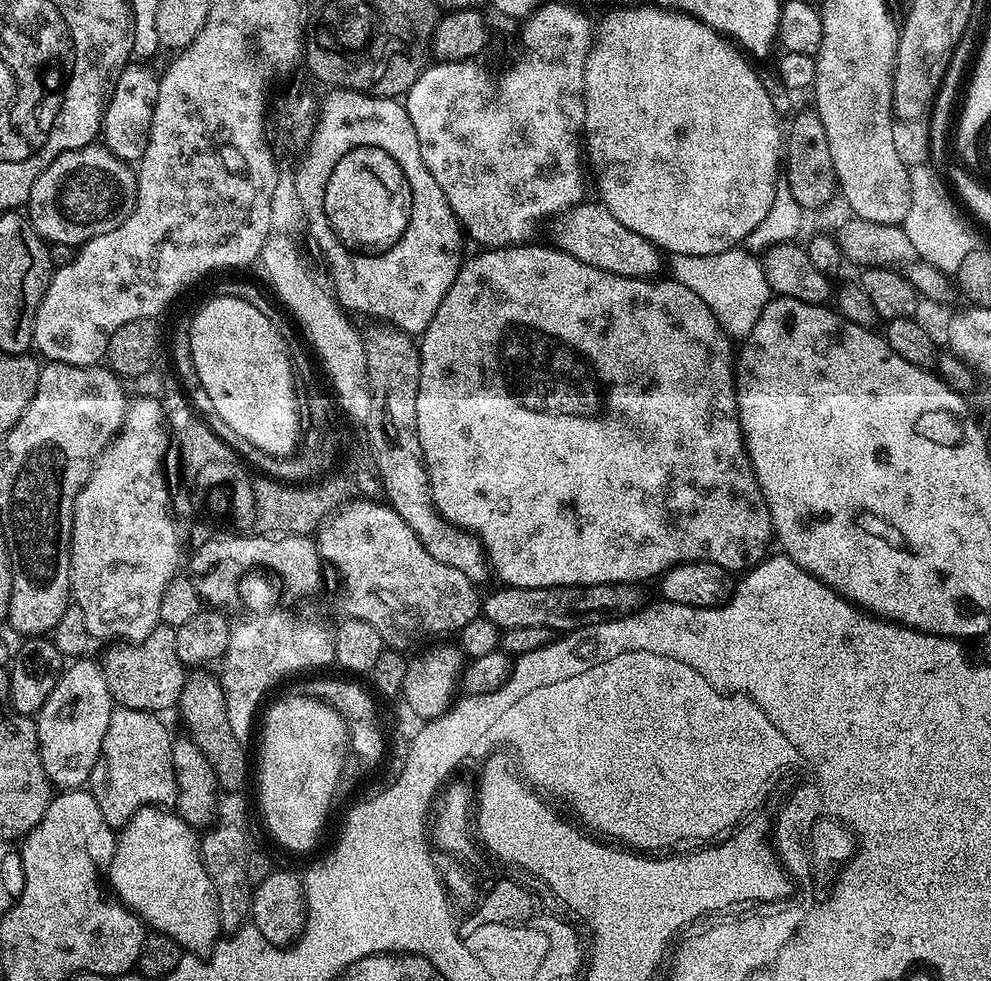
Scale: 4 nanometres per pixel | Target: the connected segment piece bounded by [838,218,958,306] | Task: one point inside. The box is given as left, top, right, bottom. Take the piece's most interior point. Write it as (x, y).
(872, 245)

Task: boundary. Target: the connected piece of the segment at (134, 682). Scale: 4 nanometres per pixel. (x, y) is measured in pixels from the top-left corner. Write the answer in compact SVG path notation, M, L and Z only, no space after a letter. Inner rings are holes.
M157 624L145 640L131 646L116 646L102 667L110 686L113 701L121 708L164 714L167 708L175 709L184 689L186 666L178 658L176 629L168 624Z

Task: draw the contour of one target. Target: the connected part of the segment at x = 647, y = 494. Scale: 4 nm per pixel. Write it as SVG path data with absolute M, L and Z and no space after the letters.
M529 242L511 248L489 248L477 251L477 256L469 255L461 263L458 274L446 290L446 298L442 298L442 306L434 314L430 326L419 337L420 349L420 381L418 382L418 442L422 446L424 466L428 469L428 488L432 492L432 505L436 507L442 519L453 528L463 530L471 534L479 541L487 563L496 571L496 576L504 586L570 586L571 584L631 584L636 580L648 580L659 578L673 568L676 564L689 564L695 560L714 562L733 574L743 574L750 568L756 567L761 560L769 555L768 543L774 540L772 519L768 503L764 497L764 491L760 489L760 483L756 477L754 466L748 457L748 445L744 442L744 430L740 426L740 414L736 405L736 370L734 367L734 348L732 352L733 337L725 332L724 327L718 322L718 318L686 286L682 286L674 278L660 280L661 278L630 278L619 276L613 272L607 272L601 268L590 266L586 262L578 262L570 254L566 254L560 247L543 248L537 242Z

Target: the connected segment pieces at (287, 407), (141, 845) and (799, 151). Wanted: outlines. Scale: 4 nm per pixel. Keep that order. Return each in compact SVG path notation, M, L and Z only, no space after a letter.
M216 294L213 295L213 297L213 300L206 301L205 304L193 314L192 326L190 325L187 329L189 334L189 350L192 352L193 356L193 368L200 379L199 391L201 393L205 392L205 394L208 395L208 400L212 403L212 408L216 411L216 416L221 420L220 424L223 425L224 428L231 426L236 433L242 434L242 438L246 438L249 441L254 442L260 450L264 450L274 458L288 455L291 457L293 452L297 449L298 441L302 436L302 412L299 407L296 409L298 384L294 379L292 357L288 353L285 333L277 329L276 326L270 322L270 319L266 318L266 316L262 314L261 310L258 310L256 306L251 305L250 302L242 299L241 296L230 297Z
M160 806L140 808L119 833L106 880L111 891L151 931L174 938L185 953L211 953L221 939L218 898L200 857L200 836L175 811Z
M814 110L799 112L791 117L790 128L787 127L784 136L784 184L794 200L806 212L812 212L824 207L834 194L836 196L838 185L822 120Z

